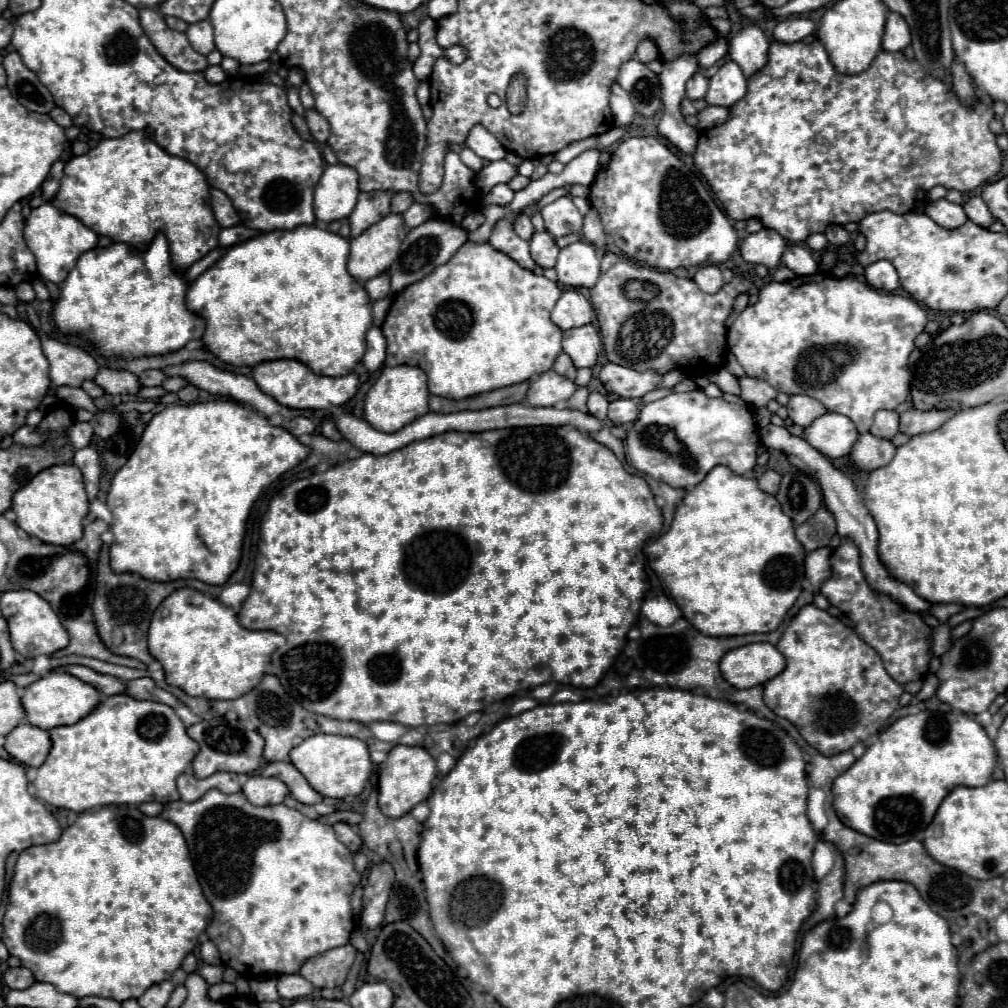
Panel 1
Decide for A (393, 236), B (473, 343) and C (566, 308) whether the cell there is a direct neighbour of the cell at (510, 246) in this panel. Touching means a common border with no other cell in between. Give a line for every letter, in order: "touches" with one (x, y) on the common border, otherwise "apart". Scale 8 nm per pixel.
A: apart
B: touches (509, 257)
C: apart

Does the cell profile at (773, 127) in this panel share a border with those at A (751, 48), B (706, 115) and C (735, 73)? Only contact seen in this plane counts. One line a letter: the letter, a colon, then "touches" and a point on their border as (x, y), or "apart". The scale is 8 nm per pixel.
A: touches (765, 65)
B: touches (719, 123)
C: touches (742, 96)

